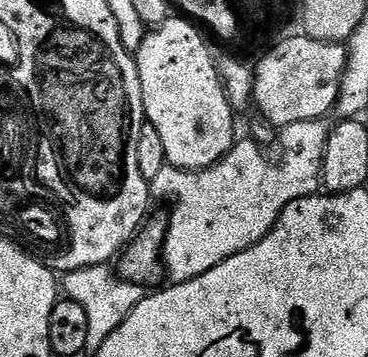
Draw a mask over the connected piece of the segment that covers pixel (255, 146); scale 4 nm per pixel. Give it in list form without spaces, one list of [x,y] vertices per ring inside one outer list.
[[[305,120],[301,124],[289,124],[277,134],[277,147],[283,155],[274,162],[264,147],[254,140],[236,141],[230,153],[216,166],[208,170],[179,170],[175,166],[161,168],[157,180],[151,182],[151,193],[156,199],[175,198],[175,207],[169,210],[167,239],[163,245],[165,274],[172,283],[188,282],[225,260],[255,246],[278,222],[281,212],[293,200],[309,198],[320,193],[323,180],[325,148],[331,135],[331,126],[323,120]]]

